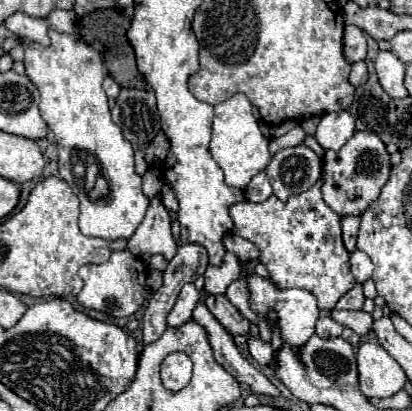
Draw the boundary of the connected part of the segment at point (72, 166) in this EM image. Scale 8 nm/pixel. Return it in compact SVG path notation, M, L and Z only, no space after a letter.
M49 32L51 46L41 46L29 42L25 48L25 70L29 80L37 86L41 94L39 110L49 130L55 134L55 142L59 148L59 174L71 186L75 196L81 202L81 222L79 228L85 236L97 236L107 242L125 238L129 240L137 226L141 224L145 210L149 206L149 198L141 190L141 176L135 172L133 162L133 146L125 140L121 128L111 120L111 112L107 106L107 96L103 90L103 58L89 44L75 40L73 36Z

